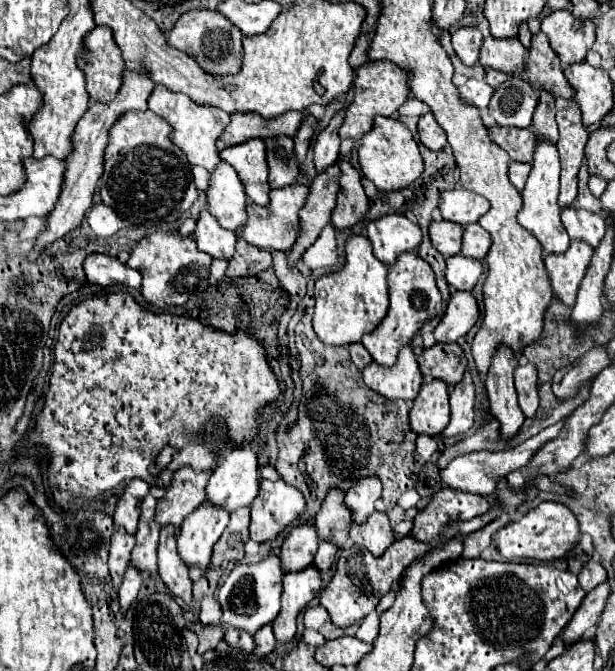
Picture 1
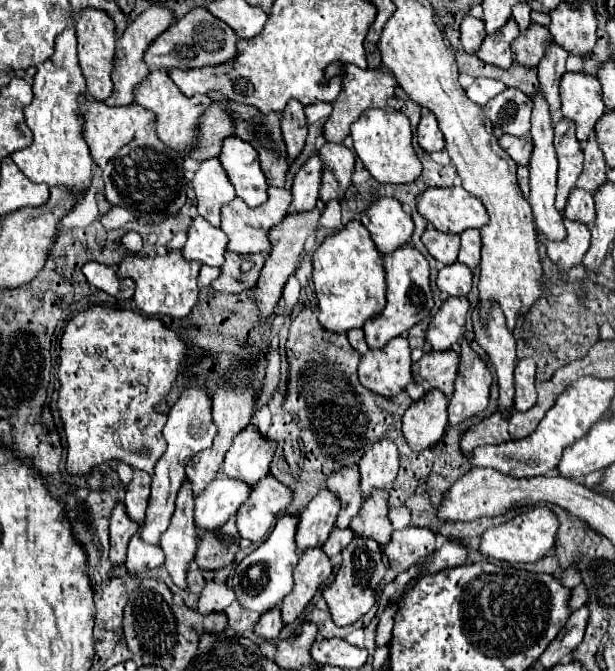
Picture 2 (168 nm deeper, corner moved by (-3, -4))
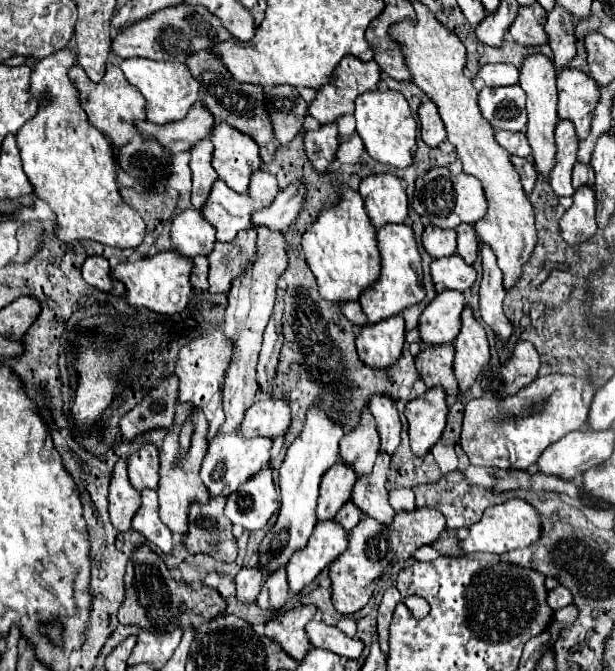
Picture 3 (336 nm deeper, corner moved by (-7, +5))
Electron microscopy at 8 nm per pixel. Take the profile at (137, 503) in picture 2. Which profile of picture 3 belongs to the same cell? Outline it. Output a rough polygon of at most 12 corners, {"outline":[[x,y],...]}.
{"outline":[[145,444],[129,458],[137,492],[157,490],[159,450]]}

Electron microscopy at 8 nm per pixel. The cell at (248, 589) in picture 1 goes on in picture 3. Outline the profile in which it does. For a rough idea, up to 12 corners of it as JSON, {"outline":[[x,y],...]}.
{"outline":[[309,408],[279,470],[281,508],[259,544],[263,582],[307,546],[343,428]]}

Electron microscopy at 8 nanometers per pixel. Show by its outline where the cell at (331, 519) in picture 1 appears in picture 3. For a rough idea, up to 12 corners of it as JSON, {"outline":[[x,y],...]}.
{"outline":[[369,410],[341,438],[341,462],[361,478],[371,472],[379,436]]}

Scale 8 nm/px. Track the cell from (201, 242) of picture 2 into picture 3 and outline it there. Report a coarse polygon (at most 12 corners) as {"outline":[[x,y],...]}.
{"outline":[[199,210],[173,220],[171,242],[183,256],[209,256],[215,226]]}

